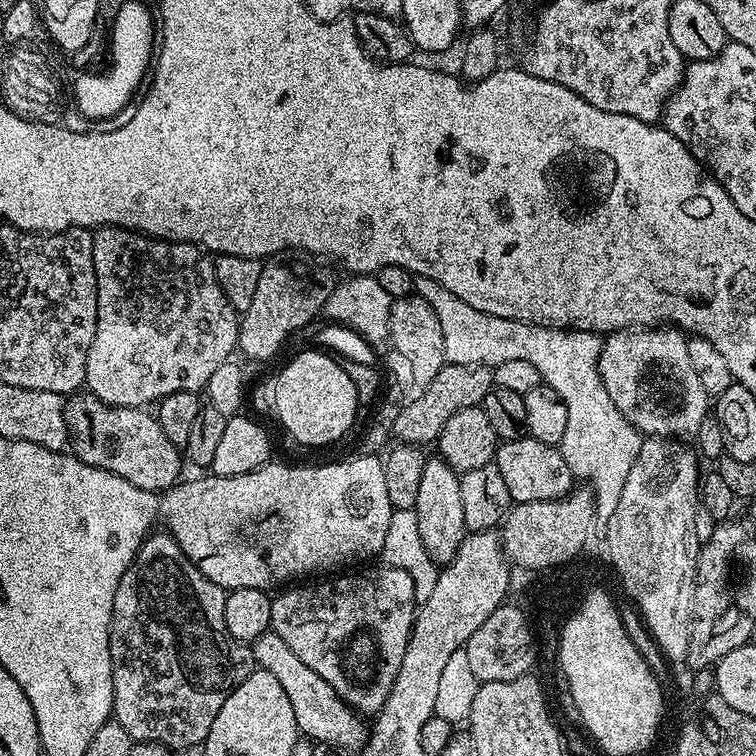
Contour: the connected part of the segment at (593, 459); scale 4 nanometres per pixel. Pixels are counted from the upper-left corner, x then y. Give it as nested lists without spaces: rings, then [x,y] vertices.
[[[425,276],[415,281],[414,288],[423,300],[430,302],[430,310],[438,314],[447,363],[495,366],[503,360],[519,358],[522,362],[533,363],[541,381],[550,385],[554,394],[566,402],[568,417],[566,434],[562,434],[562,442],[558,445],[560,453],[566,458],[566,466],[570,466],[573,477],[587,482],[595,492],[597,521],[607,522],[618,506],[630,466],[634,466],[634,458],[638,458],[642,434],[622,415],[618,406],[610,402],[610,394],[606,394],[598,370],[601,337],[595,332],[547,328],[491,316],[474,310],[474,306],[466,306],[466,302],[446,290],[446,286]]]

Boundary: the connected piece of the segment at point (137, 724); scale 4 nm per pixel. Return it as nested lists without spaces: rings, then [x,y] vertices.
[[[153,531],[144,540],[144,545],[130,562],[126,574],[118,582],[118,590],[114,590],[114,610],[110,618],[110,662],[112,663],[112,716],[130,734],[133,741],[149,740],[152,744],[165,744],[172,750],[203,745],[206,734],[210,734],[210,726],[214,726],[214,718],[218,718],[218,710],[222,710],[222,702],[226,702],[229,694],[254,671],[251,647],[239,644],[230,638],[230,630],[226,630],[226,618],[222,615],[226,611],[226,592],[202,570],[178,546],[175,535],[171,531]]]

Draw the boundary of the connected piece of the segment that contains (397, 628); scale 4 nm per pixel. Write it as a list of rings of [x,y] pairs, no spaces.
[[[391,566],[384,567],[385,568],[364,568],[361,572],[344,570],[341,571],[344,572],[341,576],[332,576],[329,580],[322,581],[321,584],[300,582],[295,586],[285,587],[272,596],[271,631],[276,632],[278,638],[282,638],[282,642],[286,642],[286,646],[290,646],[290,650],[294,650],[294,654],[298,654],[298,658],[302,658],[302,662],[306,662],[306,666],[310,666],[310,670],[314,670],[314,674],[319,674],[322,678],[326,678],[326,682],[330,682],[330,686],[336,691],[338,699],[343,700],[344,703],[357,714],[365,714],[364,712],[375,714],[379,712],[381,706],[388,701],[388,695],[394,686],[394,678],[398,674],[398,670],[402,666],[402,658],[406,654],[406,646],[412,633],[412,621],[416,619],[418,593],[414,590],[414,582],[410,578],[410,574],[406,574],[406,570],[402,570],[401,568],[393,568]]]

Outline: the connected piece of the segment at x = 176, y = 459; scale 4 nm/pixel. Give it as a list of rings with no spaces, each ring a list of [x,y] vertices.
[[[77,390],[65,399],[64,413],[71,455],[86,462],[86,466],[110,470],[110,474],[126,478],[126,482],[138,486],[138,490],[161,494],[181,479],[181,449],[165,434],[151,411],[109,406],[91,392]]]

